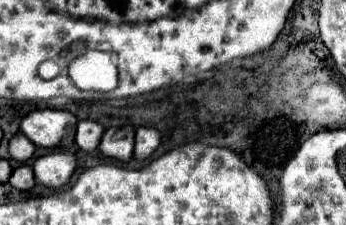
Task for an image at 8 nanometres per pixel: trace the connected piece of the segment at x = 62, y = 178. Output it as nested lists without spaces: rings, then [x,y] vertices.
[[[51,152],[33,162],[35,180],[47,188],[61,188],[69,182],[75,170],[75,156],[71,152]]]

